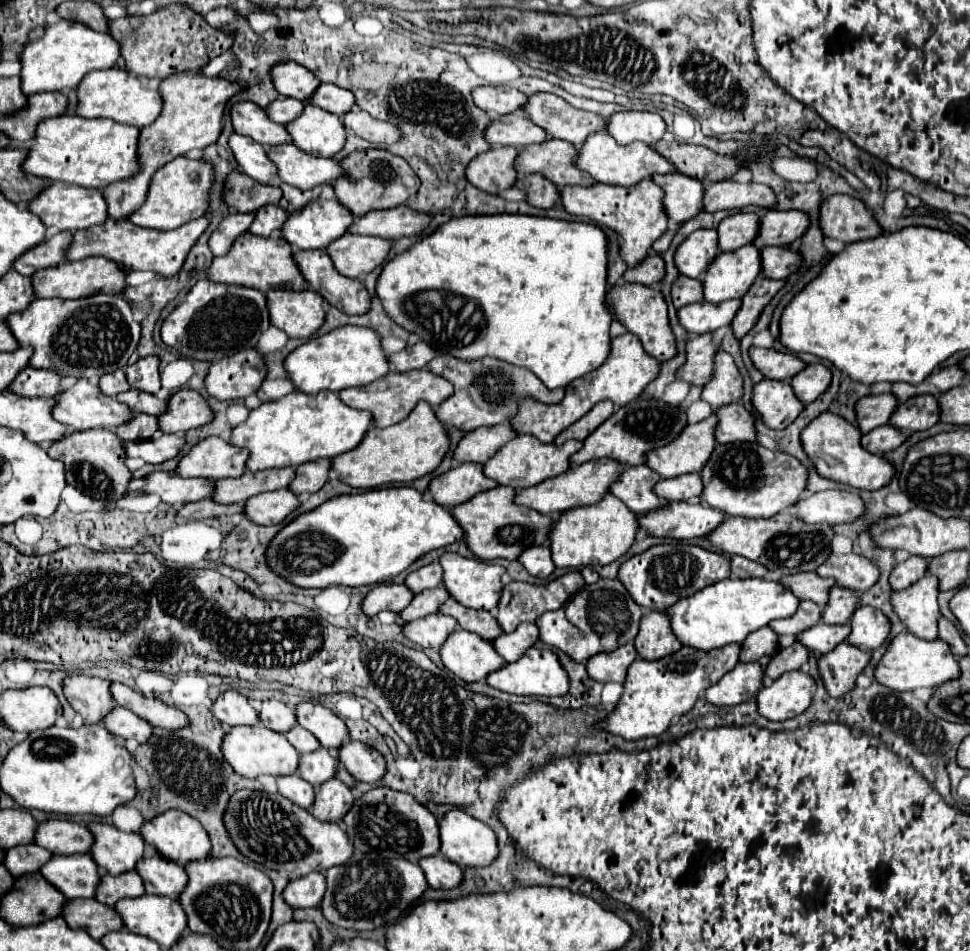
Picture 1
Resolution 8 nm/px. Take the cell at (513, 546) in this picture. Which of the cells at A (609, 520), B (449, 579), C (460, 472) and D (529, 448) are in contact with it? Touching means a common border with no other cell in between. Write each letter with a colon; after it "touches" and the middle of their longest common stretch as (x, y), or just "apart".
A: touches (551, 529)
B: touches (483, 559)
C: touches (474, 496)
D: touches (509, 486)

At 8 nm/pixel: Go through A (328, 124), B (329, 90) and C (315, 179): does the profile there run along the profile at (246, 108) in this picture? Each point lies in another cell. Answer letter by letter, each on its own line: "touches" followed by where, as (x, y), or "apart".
A: touches (289, 134)
B: apart
C: touches (279, 145)

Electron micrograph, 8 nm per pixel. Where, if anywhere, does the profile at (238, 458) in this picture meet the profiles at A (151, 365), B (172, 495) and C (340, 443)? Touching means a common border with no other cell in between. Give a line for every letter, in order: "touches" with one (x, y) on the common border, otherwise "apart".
A: apart
B: touches (194, 477)
C: touches (241, 447)

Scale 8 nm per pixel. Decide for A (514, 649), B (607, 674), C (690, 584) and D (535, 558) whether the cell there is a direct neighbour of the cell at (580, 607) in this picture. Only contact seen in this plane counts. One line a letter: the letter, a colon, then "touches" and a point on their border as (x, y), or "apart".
A: touches (539, 630)
B: touches (608, 651)
C: touches (630, 594)
D: apart

